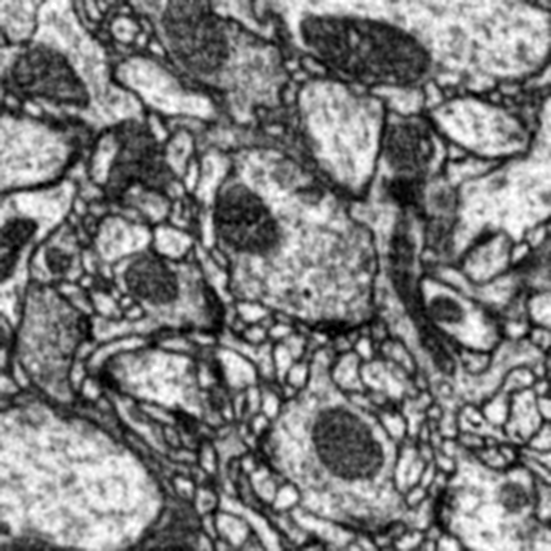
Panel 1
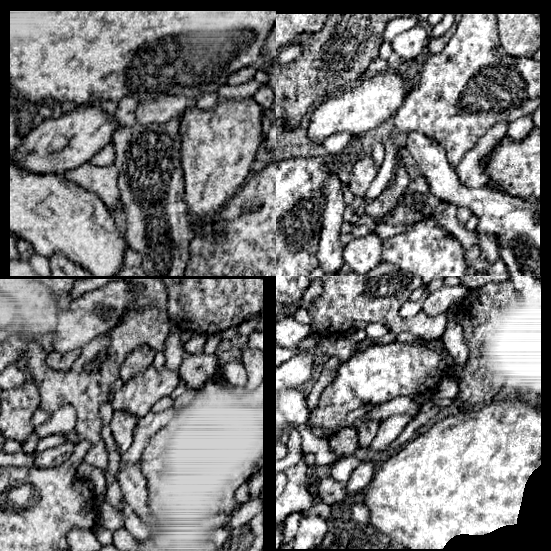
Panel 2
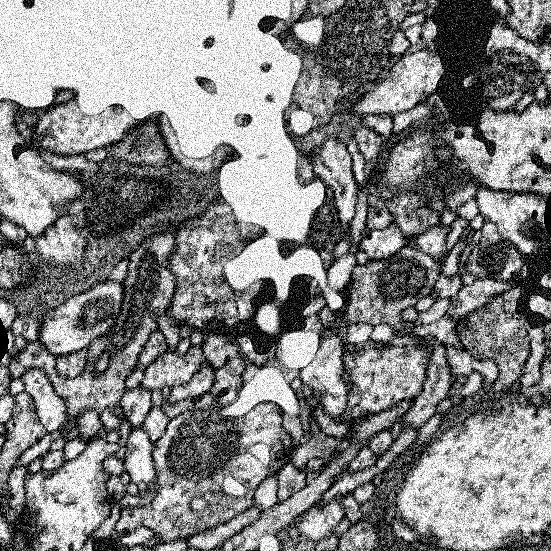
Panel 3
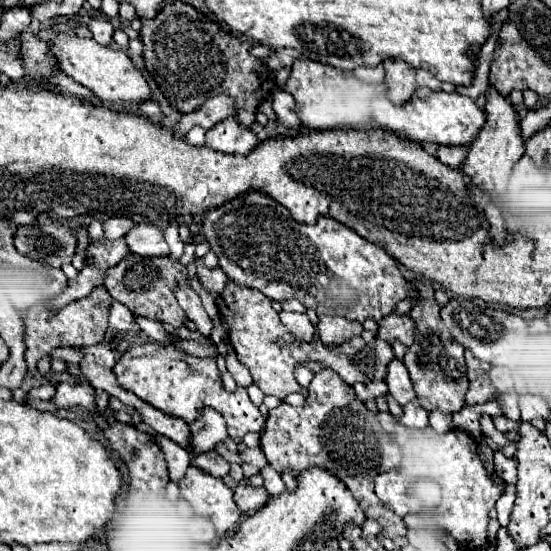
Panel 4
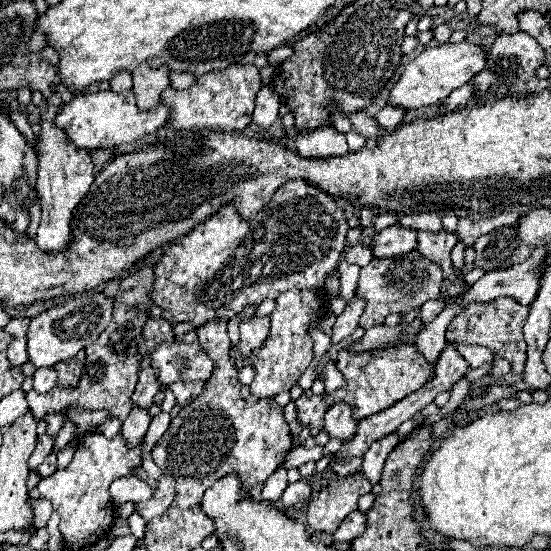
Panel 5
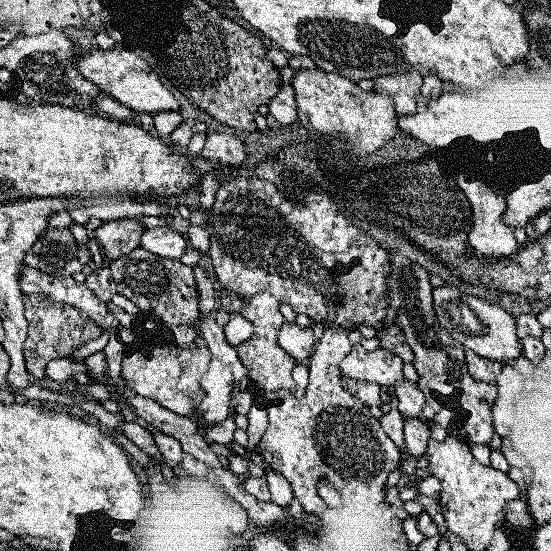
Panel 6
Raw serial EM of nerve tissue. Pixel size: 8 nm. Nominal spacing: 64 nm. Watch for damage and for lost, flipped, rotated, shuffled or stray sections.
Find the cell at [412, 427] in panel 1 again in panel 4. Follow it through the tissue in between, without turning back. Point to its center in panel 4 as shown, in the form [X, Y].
[399, 388]

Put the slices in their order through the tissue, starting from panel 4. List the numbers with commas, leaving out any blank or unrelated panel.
4, 5, 6, 3, 1, 2

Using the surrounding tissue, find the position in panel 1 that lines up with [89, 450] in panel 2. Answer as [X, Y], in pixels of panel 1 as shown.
[448, 447]

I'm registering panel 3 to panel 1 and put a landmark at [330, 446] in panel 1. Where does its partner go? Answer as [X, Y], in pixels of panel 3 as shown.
[220, 446]

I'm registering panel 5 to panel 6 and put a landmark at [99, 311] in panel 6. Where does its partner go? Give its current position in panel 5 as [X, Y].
[451, 311]

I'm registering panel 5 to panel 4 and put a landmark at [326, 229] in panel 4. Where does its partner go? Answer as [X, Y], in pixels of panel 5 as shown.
[224, 229]

